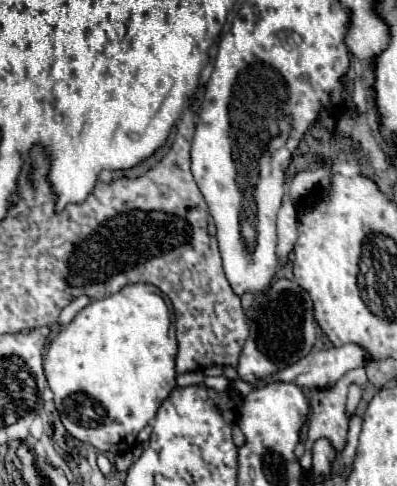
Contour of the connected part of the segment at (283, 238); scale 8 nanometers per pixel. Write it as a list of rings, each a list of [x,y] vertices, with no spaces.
[[[286,199],[282,203],[282,209],[277,215],[277,237],[278,237],[278,261],[280,265],[284,265],[288,261],[288,253],[294,249],[296,243],[296,223],[298,223],[298,215],[296,215],[296,207]]]

